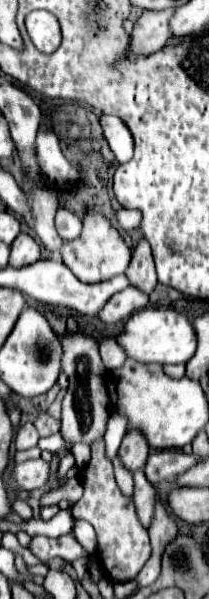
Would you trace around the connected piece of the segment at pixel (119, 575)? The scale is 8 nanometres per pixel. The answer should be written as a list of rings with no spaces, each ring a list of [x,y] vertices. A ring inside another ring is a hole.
[[[97,439],[91,445],[91,461],[79,469],[81,473],[81,483],[83,483],[83,495],[77,503],[73,503],[71,513],[75,519],[85,519],[95,527],[97,533],[97,557],[109,575],[107,579],[115,583],[131,581],[145,561],[151,557],[151,543],[147,529],[141,525],[137,517],[137,509],[133,503],[133,497],[127,497],[121,493],[115,475],[113,475],[113,465],[105,455],[105,441]]]

